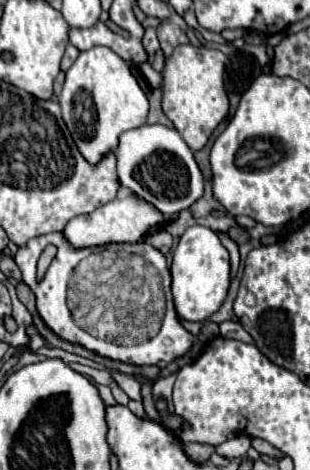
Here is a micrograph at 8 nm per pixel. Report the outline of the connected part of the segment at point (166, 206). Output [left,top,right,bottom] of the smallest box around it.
[115,125,205,217]

